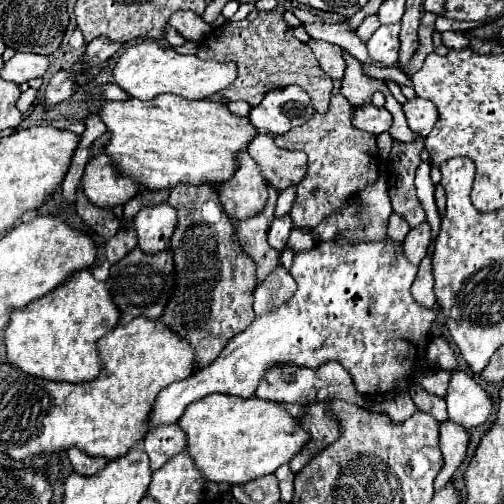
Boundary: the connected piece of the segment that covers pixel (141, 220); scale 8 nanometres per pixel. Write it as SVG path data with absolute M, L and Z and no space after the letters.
M162 202L158 206L142 208L138 218L132 220L132 226L138 232L138 246L144 252L162 252L178 228L178 218L174 208L168 202Z

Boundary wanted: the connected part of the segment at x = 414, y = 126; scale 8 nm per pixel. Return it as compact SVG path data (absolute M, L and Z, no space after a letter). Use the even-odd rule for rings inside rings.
M414 98L414 100L408 100L402 108L404 108L404 114L406 114L408 126L414 134L428 136L432 132L434 124L438 120L438 110L430 100Z

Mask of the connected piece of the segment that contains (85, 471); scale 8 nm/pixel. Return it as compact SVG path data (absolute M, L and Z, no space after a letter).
M70 448L68 458L70 458L72 466L74 466L74 472L78 472L82 476L92 476L92 474L100 472L108 464L106 458L90 458L78 448Z

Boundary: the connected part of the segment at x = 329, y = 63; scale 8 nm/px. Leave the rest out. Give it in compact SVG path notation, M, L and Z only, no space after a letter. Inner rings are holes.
M310 40L308 46L312 48L314 56L318 56L318 62L322 64L322 70L332 78L332 80L342 80L346 62L342 58L342 48L324 40Z

